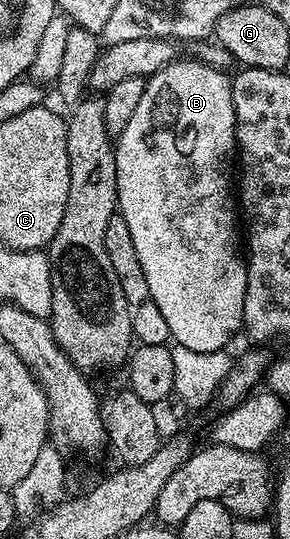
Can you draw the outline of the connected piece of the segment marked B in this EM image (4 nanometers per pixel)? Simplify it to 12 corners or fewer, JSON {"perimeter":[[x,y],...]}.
{"perimeter":[[176,60],[114,143],[117,210],[176,343],[242,327],[237,247],[167,246],[199,146],[237,146],[231,78]]}

